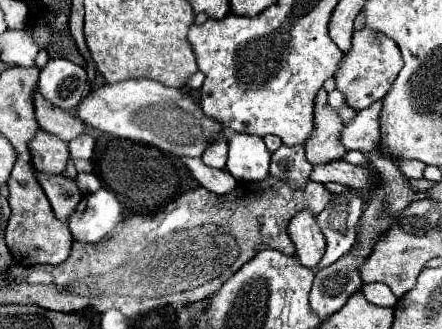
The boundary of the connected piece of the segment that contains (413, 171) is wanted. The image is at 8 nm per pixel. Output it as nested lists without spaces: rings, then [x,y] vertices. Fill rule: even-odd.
[[[399,159],[399,161],[395,161],[395,163],[397,163],[399,171],[401,171],[405,177],[409,177],[409,179],[421,179],[421,177],[423,177],[423,169],[425,169],[425,165],[423,165],[421,161]]]

